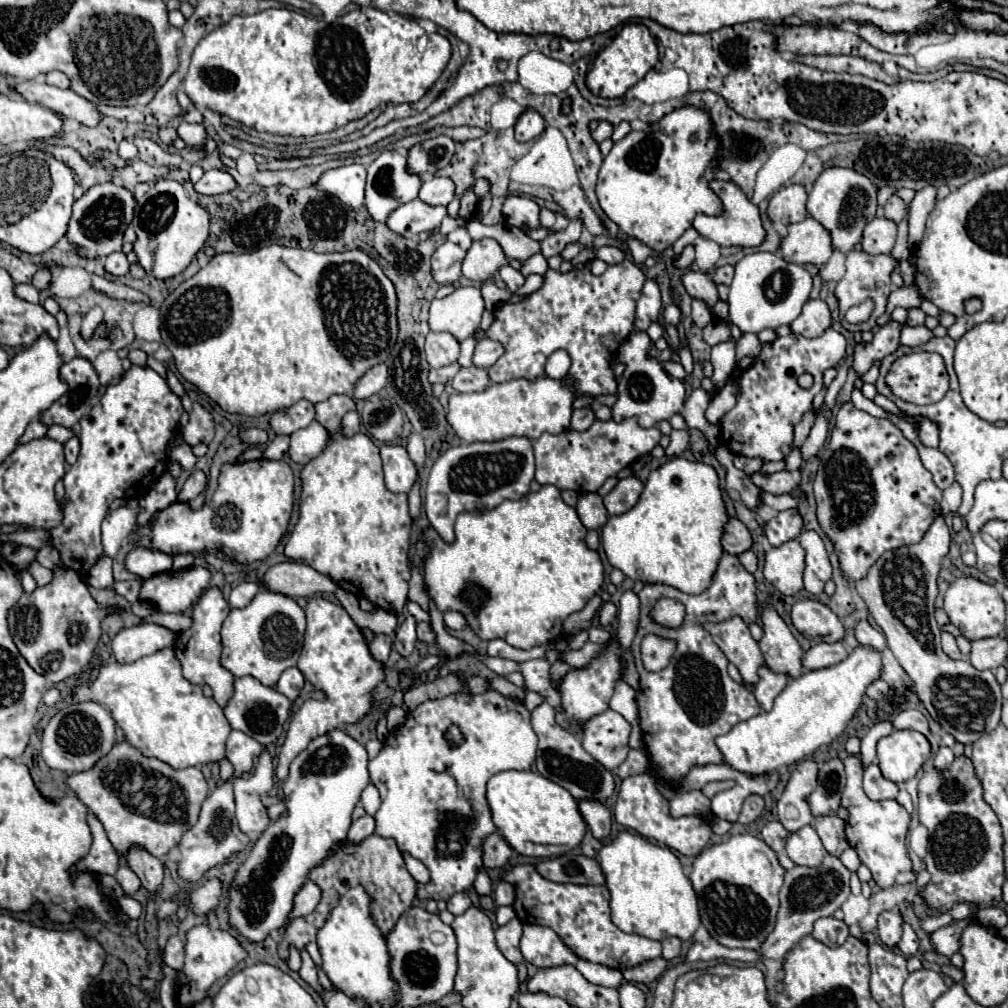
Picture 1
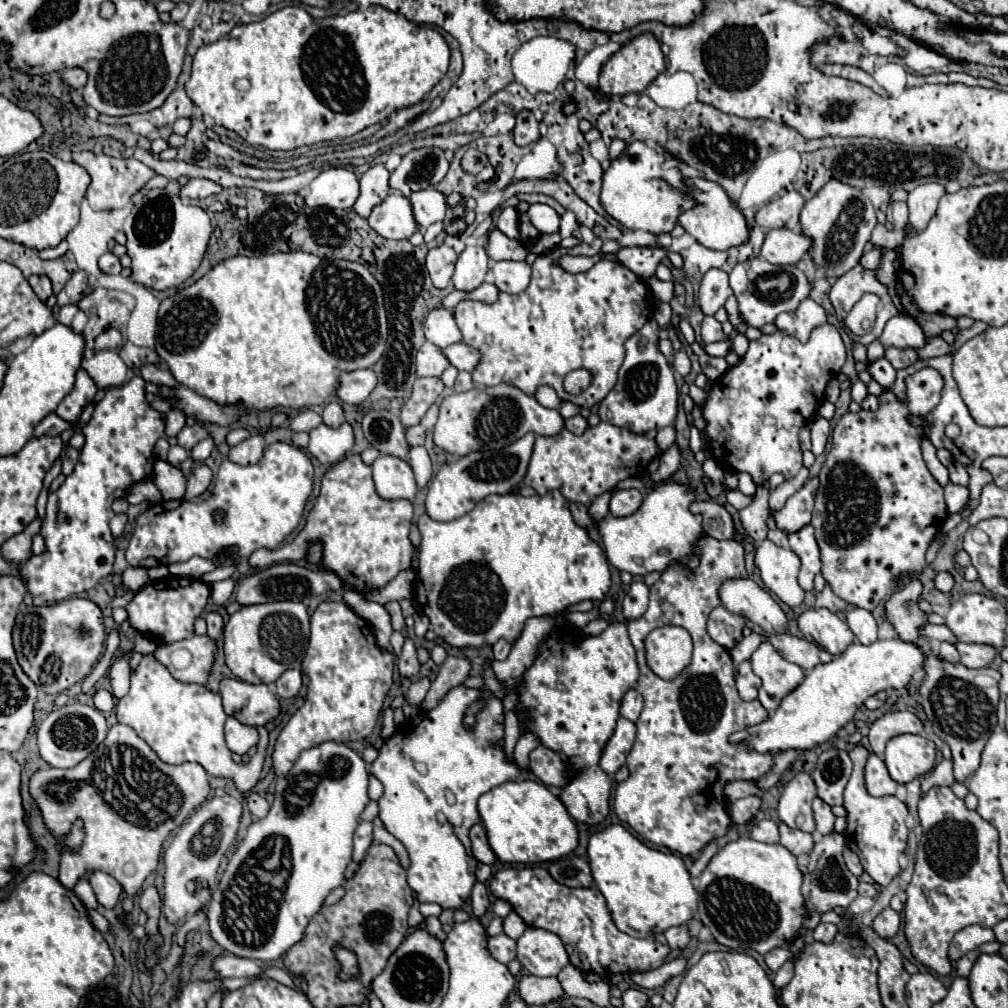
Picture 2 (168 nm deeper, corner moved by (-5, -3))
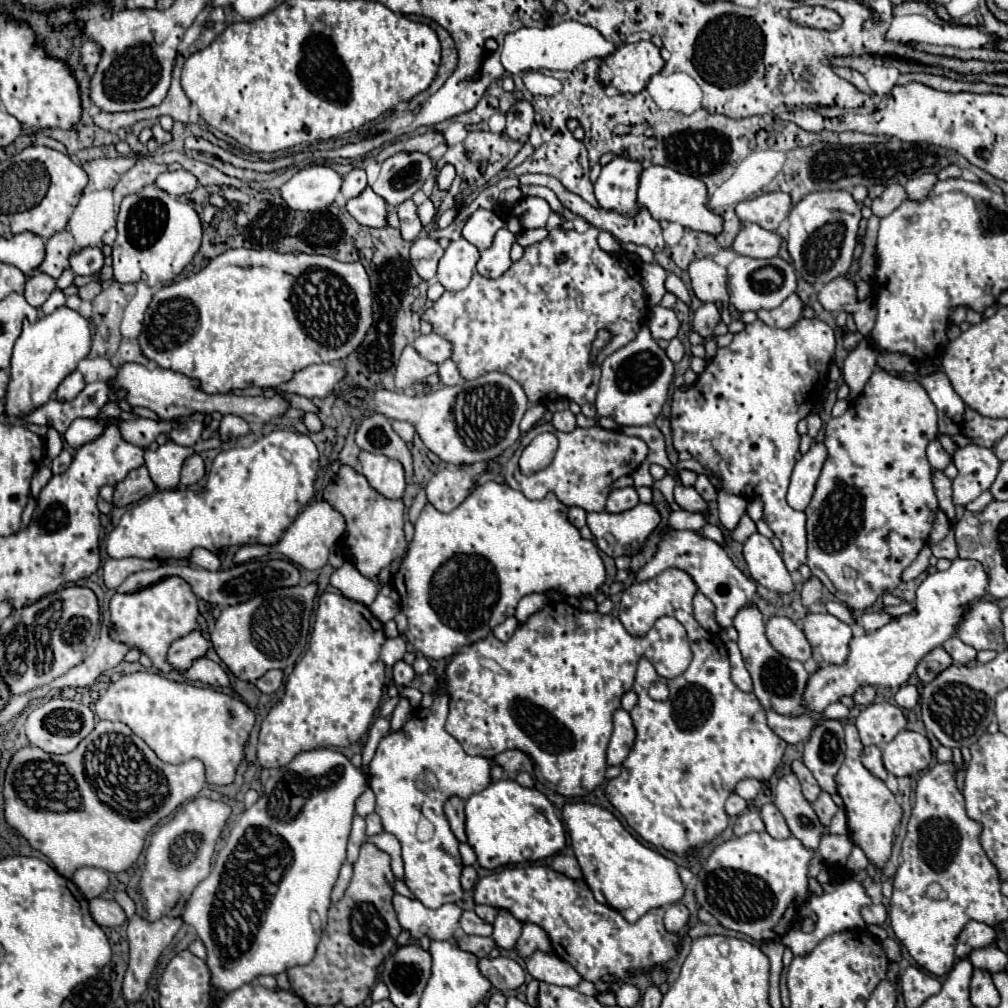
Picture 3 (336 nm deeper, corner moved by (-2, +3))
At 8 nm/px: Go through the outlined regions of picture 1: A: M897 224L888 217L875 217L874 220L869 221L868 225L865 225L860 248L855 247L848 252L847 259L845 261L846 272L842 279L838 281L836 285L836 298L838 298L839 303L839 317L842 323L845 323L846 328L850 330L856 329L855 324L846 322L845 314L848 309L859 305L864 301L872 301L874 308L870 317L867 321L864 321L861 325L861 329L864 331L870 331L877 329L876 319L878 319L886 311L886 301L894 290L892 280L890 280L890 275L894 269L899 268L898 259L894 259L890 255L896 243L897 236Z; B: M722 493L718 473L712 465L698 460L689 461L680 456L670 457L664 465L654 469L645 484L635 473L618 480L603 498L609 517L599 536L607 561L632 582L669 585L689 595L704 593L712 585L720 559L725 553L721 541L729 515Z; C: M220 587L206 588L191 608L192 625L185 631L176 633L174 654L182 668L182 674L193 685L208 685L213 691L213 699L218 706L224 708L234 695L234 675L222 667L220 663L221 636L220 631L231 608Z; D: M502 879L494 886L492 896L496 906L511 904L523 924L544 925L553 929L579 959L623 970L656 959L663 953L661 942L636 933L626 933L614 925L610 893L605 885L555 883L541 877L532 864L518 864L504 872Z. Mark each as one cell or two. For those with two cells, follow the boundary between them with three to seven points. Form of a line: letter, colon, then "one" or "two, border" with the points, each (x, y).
A: two, border (859, 248), (872, 254), (882, 252), (889, 254)
B: two, border (644, 484), (639, 498), (630, 508), (619, 514), (609, 516)
C: one
D: two, border (503, 881), (509, 882), (514, 890), (512, 904)

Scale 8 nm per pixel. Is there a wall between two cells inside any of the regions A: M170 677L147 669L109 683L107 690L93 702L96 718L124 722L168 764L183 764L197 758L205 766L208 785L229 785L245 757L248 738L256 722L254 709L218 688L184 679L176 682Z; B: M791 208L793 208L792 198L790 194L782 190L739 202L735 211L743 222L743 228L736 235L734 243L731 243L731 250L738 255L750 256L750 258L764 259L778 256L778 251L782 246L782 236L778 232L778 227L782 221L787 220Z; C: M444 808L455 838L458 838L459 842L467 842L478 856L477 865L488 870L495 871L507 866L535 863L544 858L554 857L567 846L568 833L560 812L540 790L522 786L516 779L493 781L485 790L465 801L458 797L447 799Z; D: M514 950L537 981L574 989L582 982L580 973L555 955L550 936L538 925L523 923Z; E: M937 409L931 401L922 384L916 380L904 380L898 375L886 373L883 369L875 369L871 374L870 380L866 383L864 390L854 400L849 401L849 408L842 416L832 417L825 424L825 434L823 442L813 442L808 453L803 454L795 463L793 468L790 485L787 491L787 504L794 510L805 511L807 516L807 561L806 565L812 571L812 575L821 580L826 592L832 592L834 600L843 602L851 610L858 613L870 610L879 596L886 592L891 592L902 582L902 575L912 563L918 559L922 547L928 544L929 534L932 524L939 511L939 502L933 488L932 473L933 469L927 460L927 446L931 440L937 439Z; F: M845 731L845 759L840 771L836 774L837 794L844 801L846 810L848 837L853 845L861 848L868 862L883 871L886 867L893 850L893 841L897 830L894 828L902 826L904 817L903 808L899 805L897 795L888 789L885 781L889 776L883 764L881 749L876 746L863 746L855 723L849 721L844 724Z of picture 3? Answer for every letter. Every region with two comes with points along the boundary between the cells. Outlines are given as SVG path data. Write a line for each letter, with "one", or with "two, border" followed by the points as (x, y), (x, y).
A: one
B: two, border (743, 223), (753, 222), (763, 228), (777, 231)
C: two, border (465, 801), (464, 814), (467, 841)
D: two, border (555, 955), (547, 955), (541, 951), (536, 951), (524, 960)
E: two, border (823, 442), (826, 456), (821, 465), (813, 494), (805, 510)
F: two, border (865, 747), (861, 752), (861, 763), (873, 775), (884, 781)

